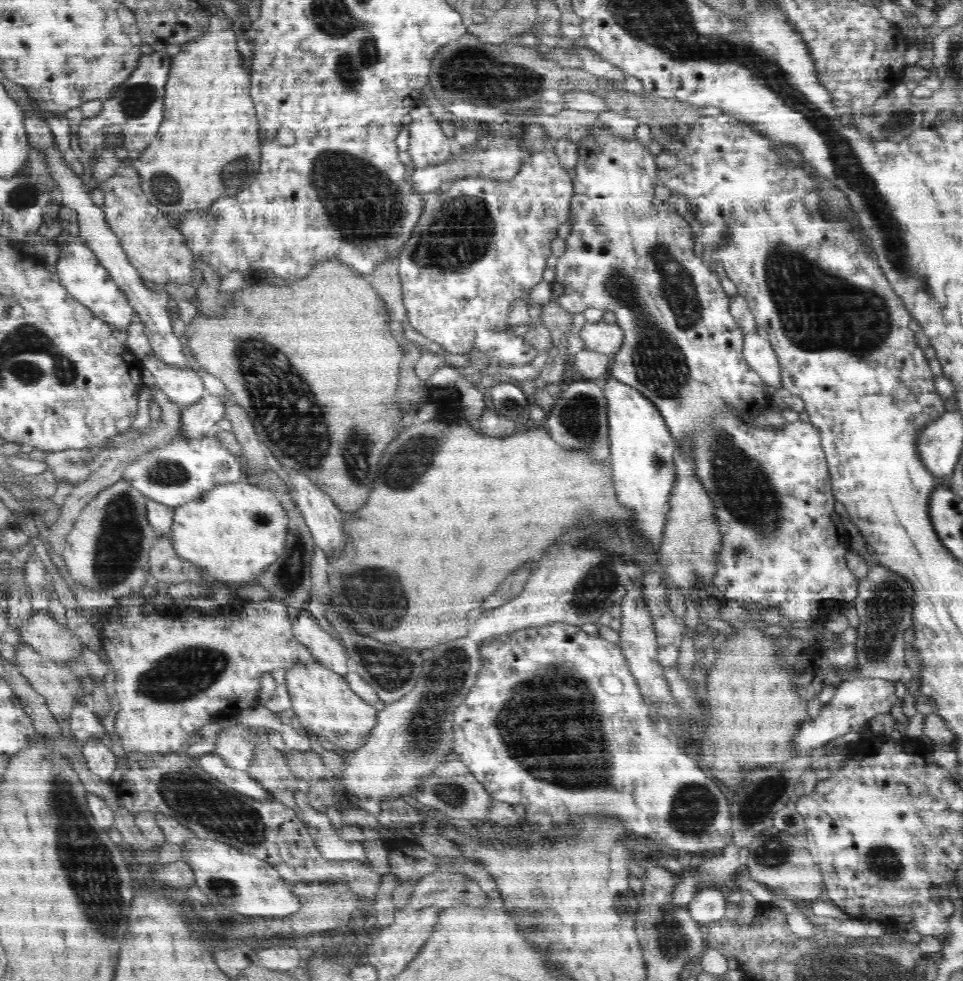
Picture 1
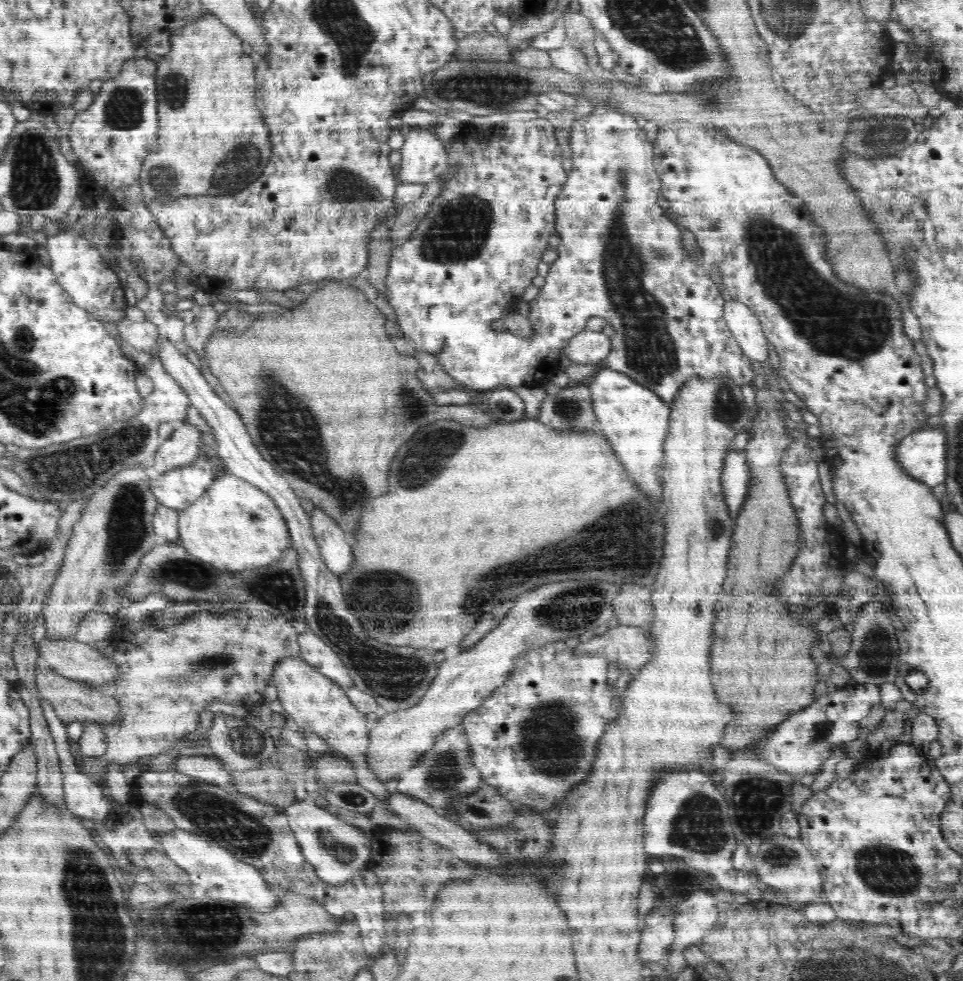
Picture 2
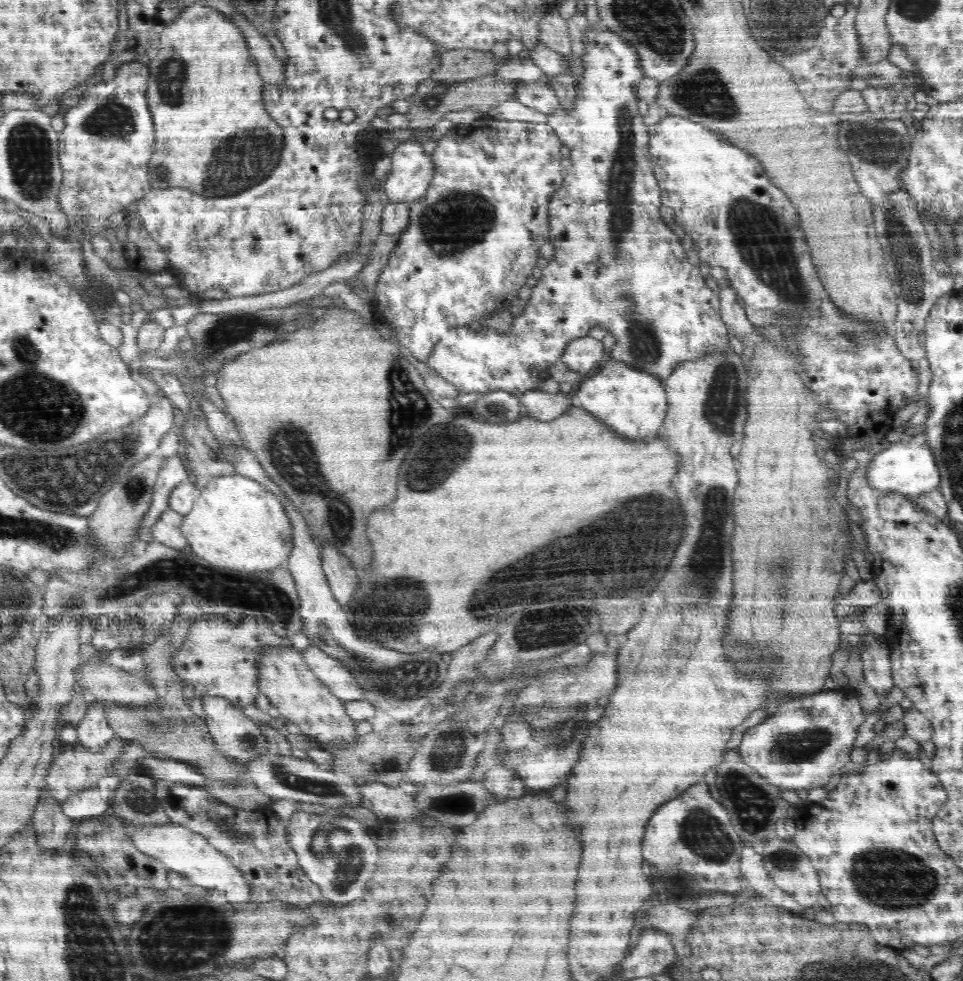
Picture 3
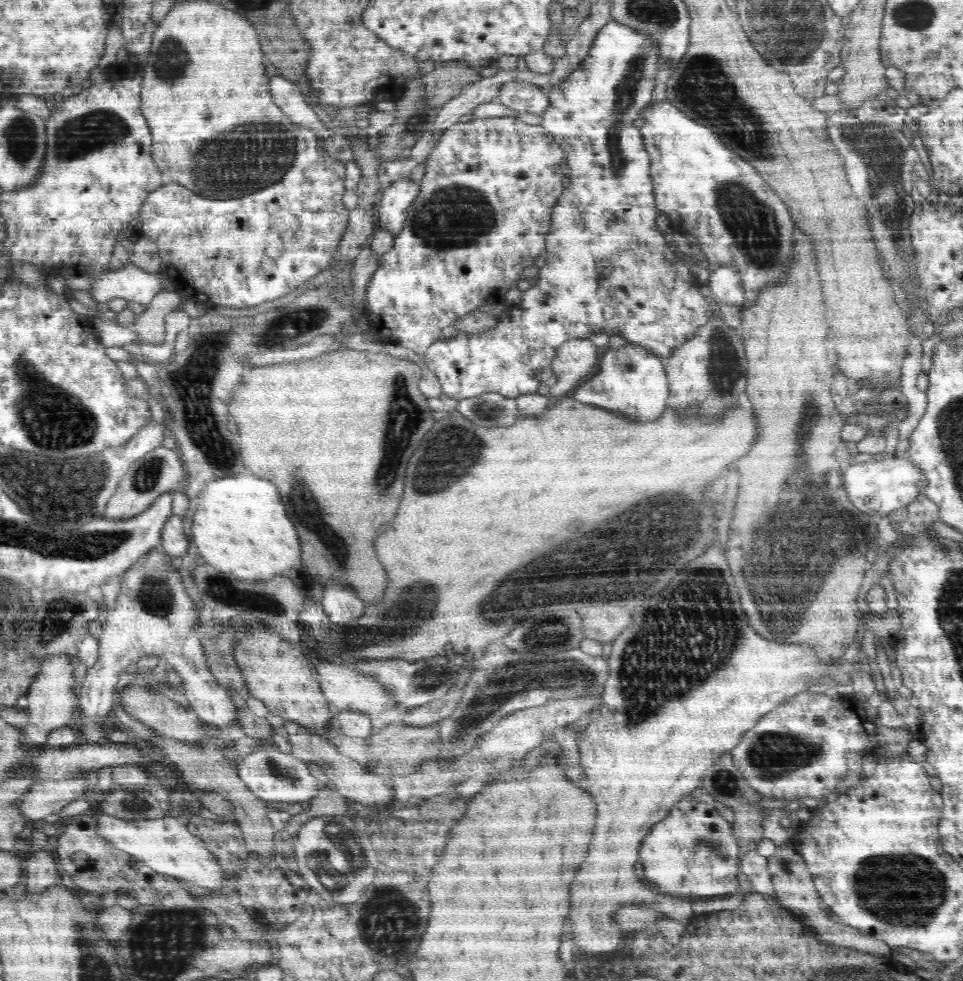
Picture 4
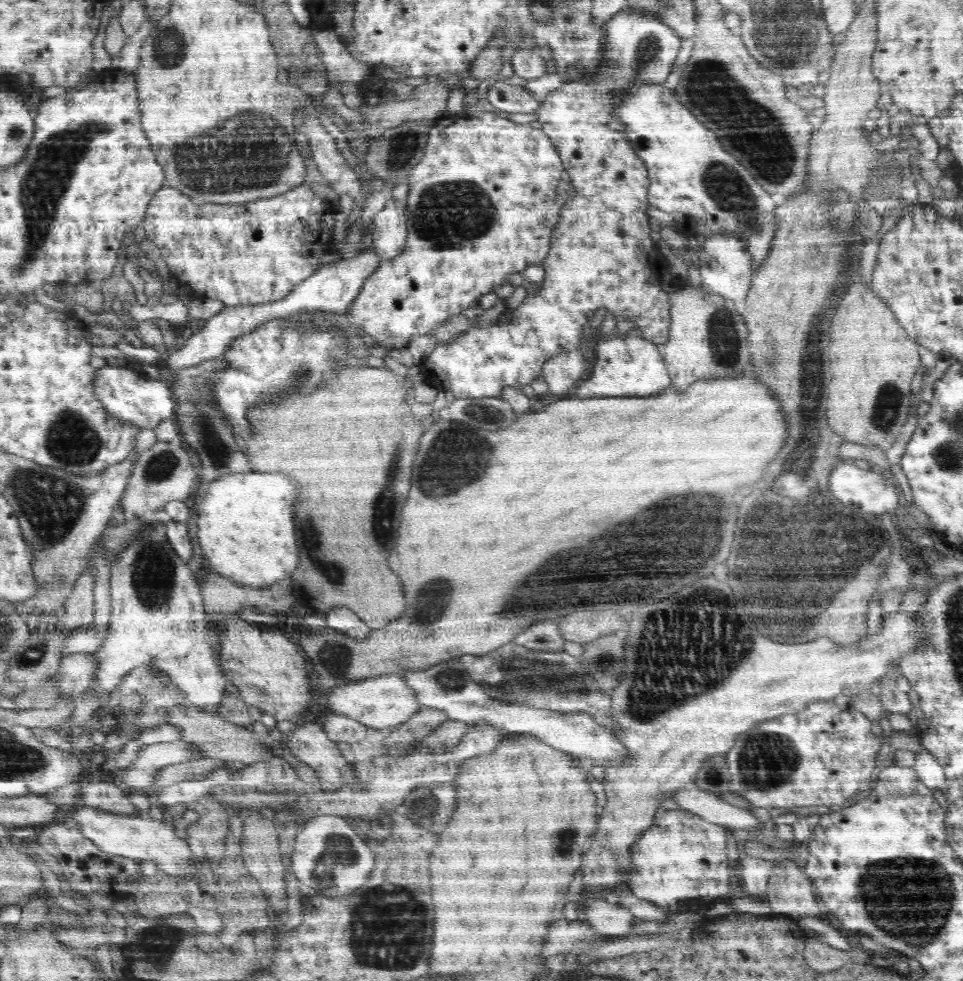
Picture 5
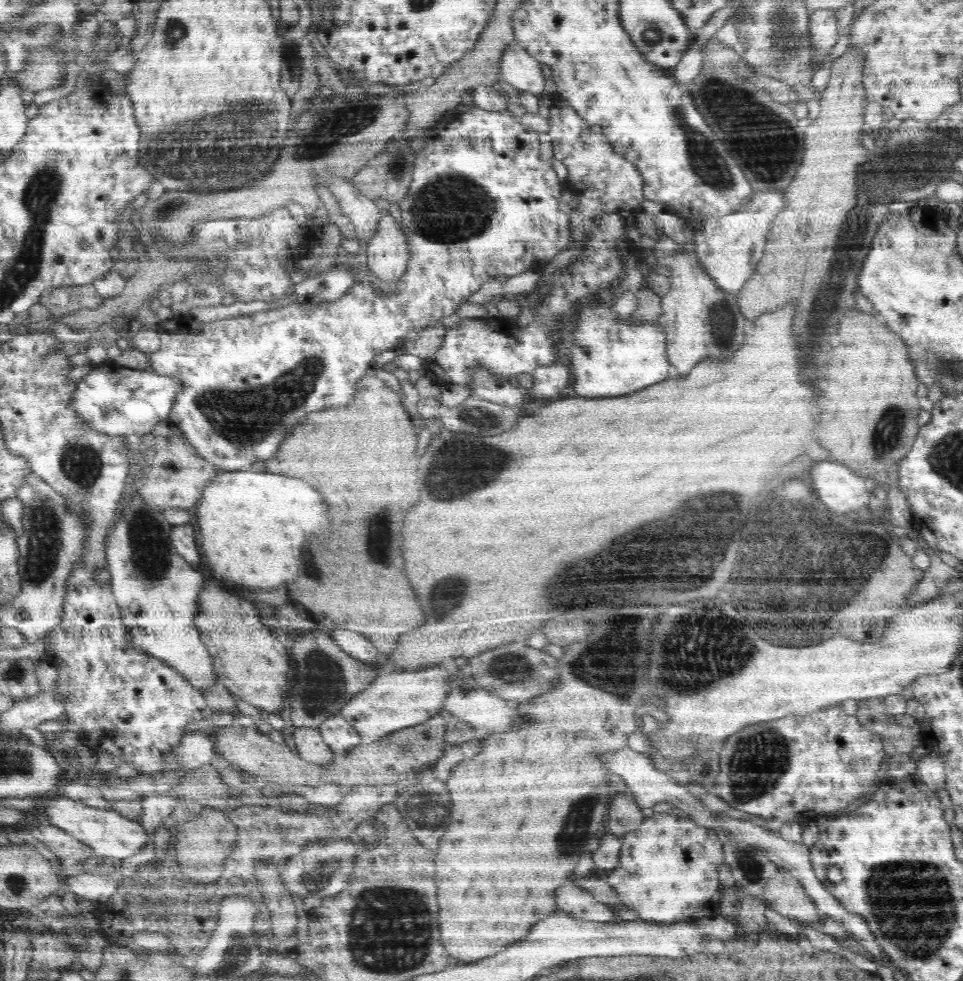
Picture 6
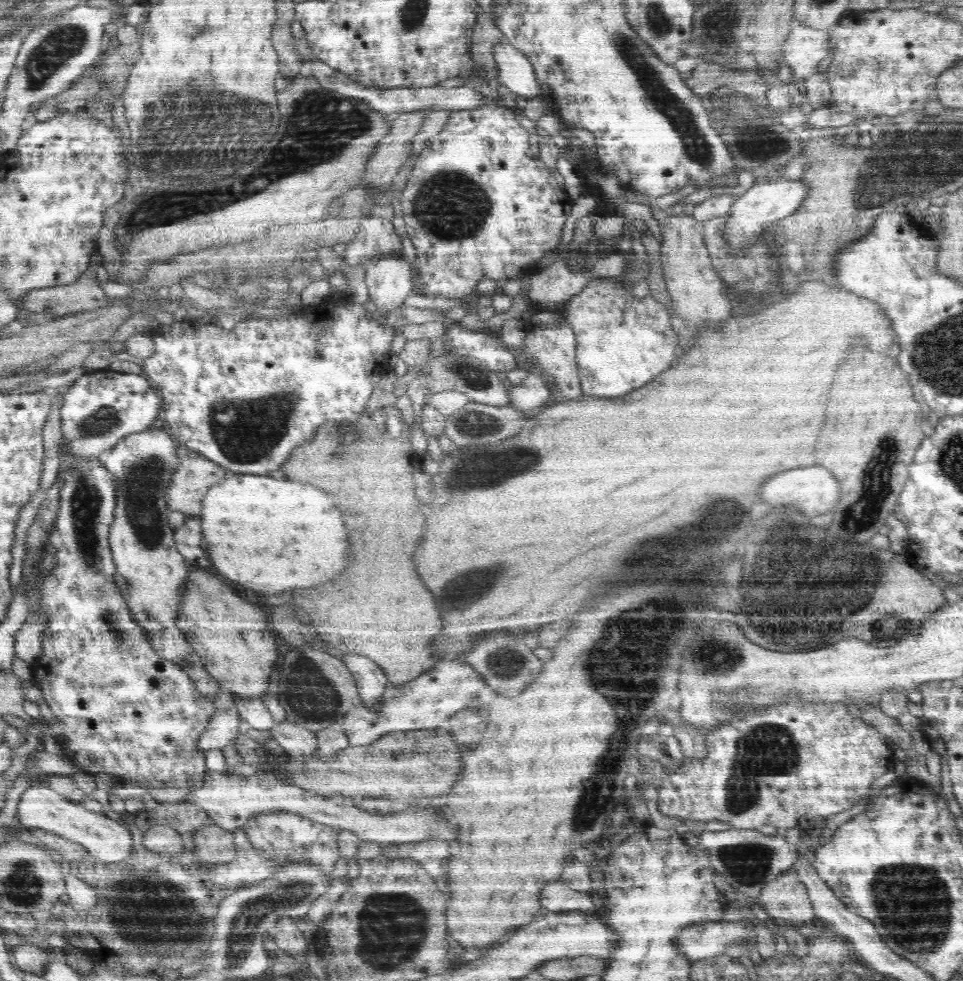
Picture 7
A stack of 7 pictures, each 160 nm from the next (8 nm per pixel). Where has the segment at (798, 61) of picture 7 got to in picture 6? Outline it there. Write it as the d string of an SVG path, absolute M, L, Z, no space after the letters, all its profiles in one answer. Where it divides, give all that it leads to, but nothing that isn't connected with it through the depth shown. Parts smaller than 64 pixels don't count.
M814 10L810 13L809 32L811 33L811 47L816 56L824 54L836 44L839 39L836 10Z

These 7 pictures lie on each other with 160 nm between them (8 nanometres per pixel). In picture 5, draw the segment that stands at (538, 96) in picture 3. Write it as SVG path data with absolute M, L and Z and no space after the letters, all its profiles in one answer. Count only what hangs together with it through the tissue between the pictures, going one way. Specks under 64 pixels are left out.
M496 79L489 86L487 94L486 100L502 114L536 113L541 105L528 88L506 84L502 79Z

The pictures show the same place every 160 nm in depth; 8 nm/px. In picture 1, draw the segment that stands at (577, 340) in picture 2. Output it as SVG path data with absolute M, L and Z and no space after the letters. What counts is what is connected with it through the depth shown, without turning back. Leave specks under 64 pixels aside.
M602 319L597 323L586 322L579 336L585 350L606 355L618 352L624 342L623 330L617 323L606 323Z

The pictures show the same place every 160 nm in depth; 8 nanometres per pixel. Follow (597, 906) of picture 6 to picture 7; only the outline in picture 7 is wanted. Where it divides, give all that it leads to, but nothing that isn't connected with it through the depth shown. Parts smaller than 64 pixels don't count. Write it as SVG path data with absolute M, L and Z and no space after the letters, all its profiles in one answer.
M550 882L540 892L540 906L550 912L566 912L566 910L582 910L594 914L596 906L588 894L570 890L564 882Z

